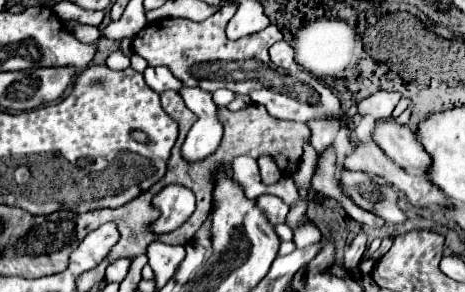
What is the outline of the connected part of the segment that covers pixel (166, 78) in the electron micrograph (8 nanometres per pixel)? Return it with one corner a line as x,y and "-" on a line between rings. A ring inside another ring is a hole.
147,67
145,69
145,83
157,93
179,91
183,87
183,83
179,83
179,79
175,79
167,67

